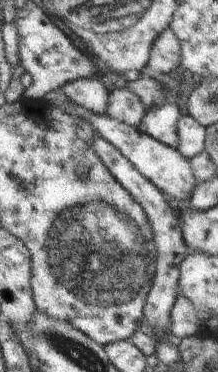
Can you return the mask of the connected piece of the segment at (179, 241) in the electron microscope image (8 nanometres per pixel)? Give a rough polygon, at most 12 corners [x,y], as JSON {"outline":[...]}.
{"outline":[[100,136],[93,150],[149,221],[156,272],[143,309],[168,341],[188,254],[168,197]]}

